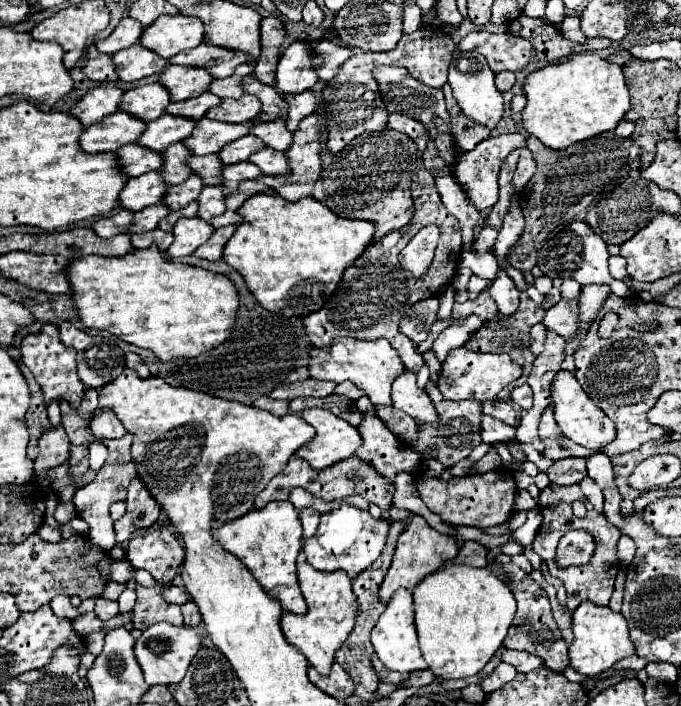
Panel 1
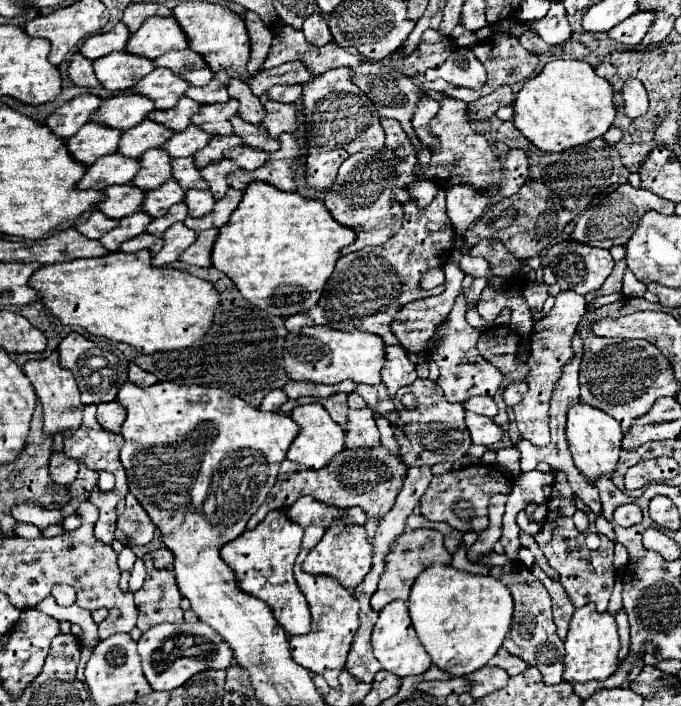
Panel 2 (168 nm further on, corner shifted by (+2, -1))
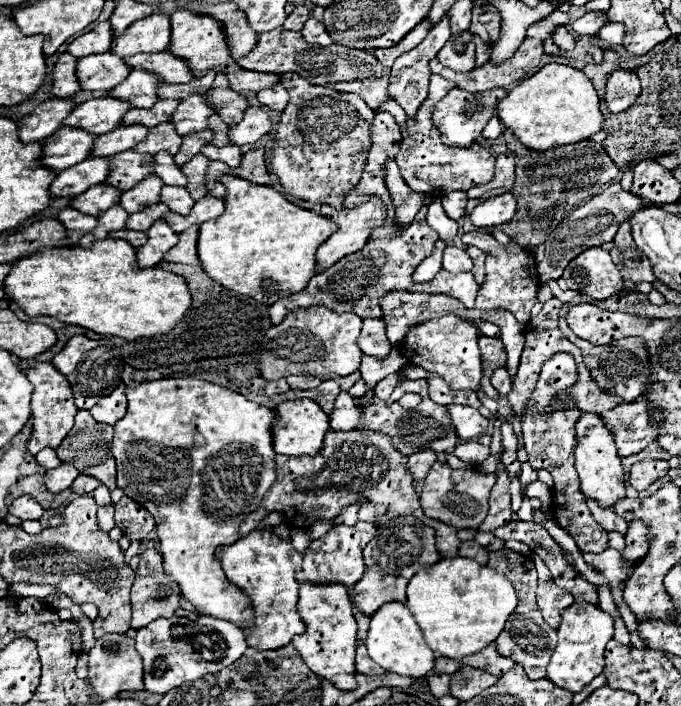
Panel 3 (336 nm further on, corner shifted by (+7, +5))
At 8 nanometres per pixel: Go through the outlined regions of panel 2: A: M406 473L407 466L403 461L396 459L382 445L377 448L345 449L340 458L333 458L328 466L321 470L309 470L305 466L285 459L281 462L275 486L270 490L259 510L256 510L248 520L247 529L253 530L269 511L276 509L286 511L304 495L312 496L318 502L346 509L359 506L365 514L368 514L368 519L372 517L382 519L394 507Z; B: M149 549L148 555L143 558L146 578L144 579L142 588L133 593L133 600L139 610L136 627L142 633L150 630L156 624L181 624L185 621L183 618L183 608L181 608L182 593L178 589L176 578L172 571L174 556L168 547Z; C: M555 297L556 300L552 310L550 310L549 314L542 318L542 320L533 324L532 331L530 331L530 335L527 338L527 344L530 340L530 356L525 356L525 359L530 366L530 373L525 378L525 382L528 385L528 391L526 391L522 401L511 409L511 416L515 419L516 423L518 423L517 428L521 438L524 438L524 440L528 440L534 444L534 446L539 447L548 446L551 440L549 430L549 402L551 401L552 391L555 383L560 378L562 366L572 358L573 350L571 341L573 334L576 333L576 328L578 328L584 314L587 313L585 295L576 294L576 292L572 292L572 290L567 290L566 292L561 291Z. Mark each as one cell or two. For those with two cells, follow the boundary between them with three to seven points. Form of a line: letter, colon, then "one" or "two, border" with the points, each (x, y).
A: one
B: two, border (148, 555), (157, 568), (169, 568), (171, 570)
C: one

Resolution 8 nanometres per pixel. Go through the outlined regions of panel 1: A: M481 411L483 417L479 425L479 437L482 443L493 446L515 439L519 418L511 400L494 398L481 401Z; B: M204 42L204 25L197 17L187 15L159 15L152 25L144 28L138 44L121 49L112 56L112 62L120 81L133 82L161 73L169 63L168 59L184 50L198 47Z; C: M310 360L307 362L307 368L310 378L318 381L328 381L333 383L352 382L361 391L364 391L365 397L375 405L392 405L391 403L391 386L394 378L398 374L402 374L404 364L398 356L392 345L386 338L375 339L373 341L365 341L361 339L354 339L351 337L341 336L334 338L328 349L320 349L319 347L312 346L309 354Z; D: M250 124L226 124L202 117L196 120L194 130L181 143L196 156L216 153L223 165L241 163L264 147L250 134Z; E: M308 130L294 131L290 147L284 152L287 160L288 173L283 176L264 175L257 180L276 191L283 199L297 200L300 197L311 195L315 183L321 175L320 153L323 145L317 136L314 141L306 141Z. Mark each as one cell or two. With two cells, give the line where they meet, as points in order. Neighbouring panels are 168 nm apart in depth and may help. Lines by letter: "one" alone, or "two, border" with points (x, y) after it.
A: two, border (483, 415), (487, 414), (499, 418), (515, 428)
B: two, border (139, 43), (153, 50), (167, 60)
C: one
D: two, border (249, 134), (246, 133), (231, 140), (218, 153)
E: one

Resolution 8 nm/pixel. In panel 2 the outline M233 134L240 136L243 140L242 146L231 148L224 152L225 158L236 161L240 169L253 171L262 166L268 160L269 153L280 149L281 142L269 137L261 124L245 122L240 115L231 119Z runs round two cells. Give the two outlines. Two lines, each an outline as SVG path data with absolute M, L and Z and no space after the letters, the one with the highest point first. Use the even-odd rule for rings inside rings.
M235 115L231 119L233 126L233 134L240 136L243 140L243 145L252 146L253 149L265 150L265 152L276 152L280 149L281 142L278 139L269 137L261 124L251 124L245 122L240 115Z
M242 145L226 150L224 157L236 161L240 169L253 171L264 166L264 163L268 160L269 152Z

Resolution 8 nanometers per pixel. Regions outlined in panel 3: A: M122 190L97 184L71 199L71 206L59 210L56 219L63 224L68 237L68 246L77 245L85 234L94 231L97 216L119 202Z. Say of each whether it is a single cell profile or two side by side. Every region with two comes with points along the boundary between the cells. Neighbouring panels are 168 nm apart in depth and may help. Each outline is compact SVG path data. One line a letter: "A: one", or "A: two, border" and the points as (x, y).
A: two, border (70, 207), (83, 213), (95, 217)

